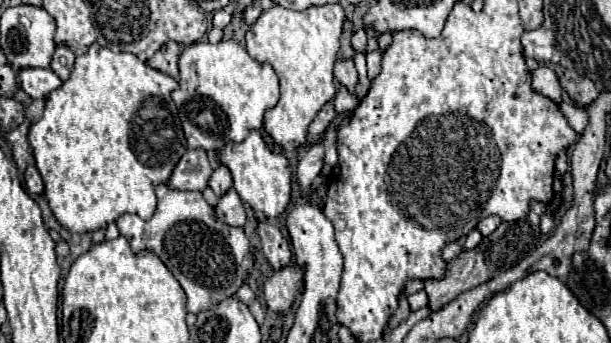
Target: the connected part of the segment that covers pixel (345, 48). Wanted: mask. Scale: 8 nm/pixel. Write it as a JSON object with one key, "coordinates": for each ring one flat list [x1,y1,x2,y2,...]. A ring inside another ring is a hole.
{"coordinates":[[346,21,346,27,344,27,344,31,342,31,342,36,340,39,340,59,348,59,348,57,354,57,356,55,356,51,352,49,352,45,350,45,350,37,352,37,354,33,353,25,350,21]]}

